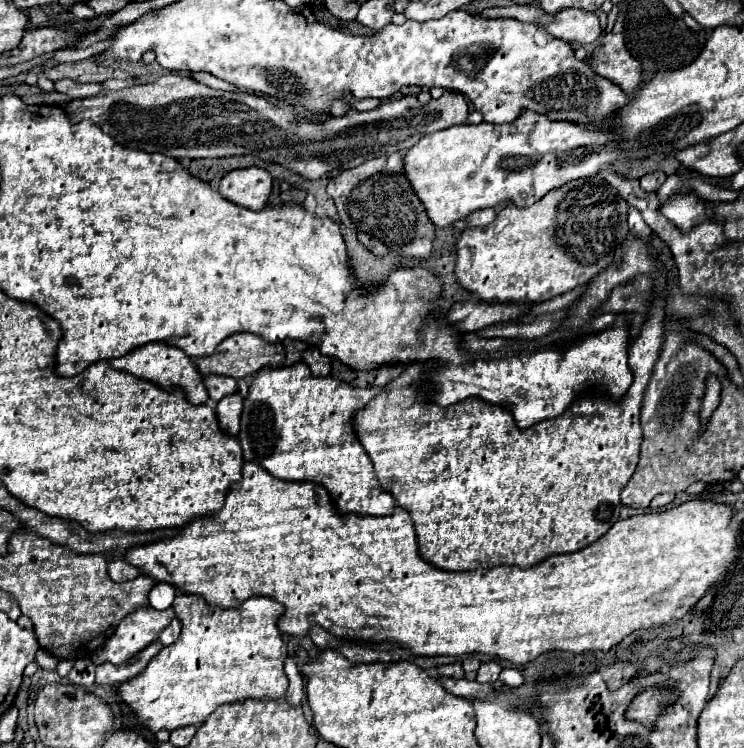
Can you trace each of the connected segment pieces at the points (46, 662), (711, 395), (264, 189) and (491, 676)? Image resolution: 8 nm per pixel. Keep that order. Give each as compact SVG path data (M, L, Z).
M42 648L38 650L35 656L36 663L44 670L56 670L57 663L59 662L57 659Z
M708 376L708 382L706 382L706 394L704 394L704 406L702 406L702 420L708 420L712 410L716 410L718 406L718 400L720 400L720 382L716 376Z
M240 168L228 172L220 180L220 194L248 210L262 210L270 198L272 176L264 168Z
M484 662L480 668L478 668L478 682L480 684L488 684L488 682L496 682L498 680L498 674L500 674L502 666L498 662Z

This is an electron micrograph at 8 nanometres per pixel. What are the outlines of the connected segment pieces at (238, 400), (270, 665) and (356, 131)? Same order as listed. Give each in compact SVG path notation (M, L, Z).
M234 392L226 398L222 398L216 404L216 416L220 422L220 428L232 436L238 434L238 426L240 426L240 414L242 414L242 396L240 392Z
M178 594L172 608L176 610L176 618L182 622L180 638L162 648L142 674L118 688L122 700L138 714L138 722L142 726L148 726L152 732L162 728L176 730L182 726L200 726L218 706L226 702L242 702L246 698L280 700L286 694L288 678L284 674L284 662L288 658L288 648L278 630L278 620L284 614L284 606L272 598L254 596L234 610L206 604L206 600L196 594Z
M168 74L158 78L156 82L144 84L144 86L128 86L118 92L104 92L94 98L86 98L80 102L72 100L66 108L68 118L72 124L82 120L100 121L100 128L108 132L120 146L144 150L144 152L158 152L172 158L218 158L218 156L234 156L234 154L256 154L264 160L278 162L292 172L316 180L322 176L328 176L330 172L338 168L352 168L362 164L364 160L392 154L392 152L404 152L412 148L420 138L426 134L432 134L442 128L450 128L454 124L466 122L468 106L464 102L464 96L460 92L444 92L438 100L430 100L428 106L422 106L416 96L404 96L402 100L390 100L382 102L378 110L372 112L356 112L350 110L342 118L330 118L326 124L316 126L304 120L296 120L294 112L286 112L276 108L272 102L260 98L260 96L248 96L244 92L222 92L212 90L204 84L194 82L190 76L180 74Z

